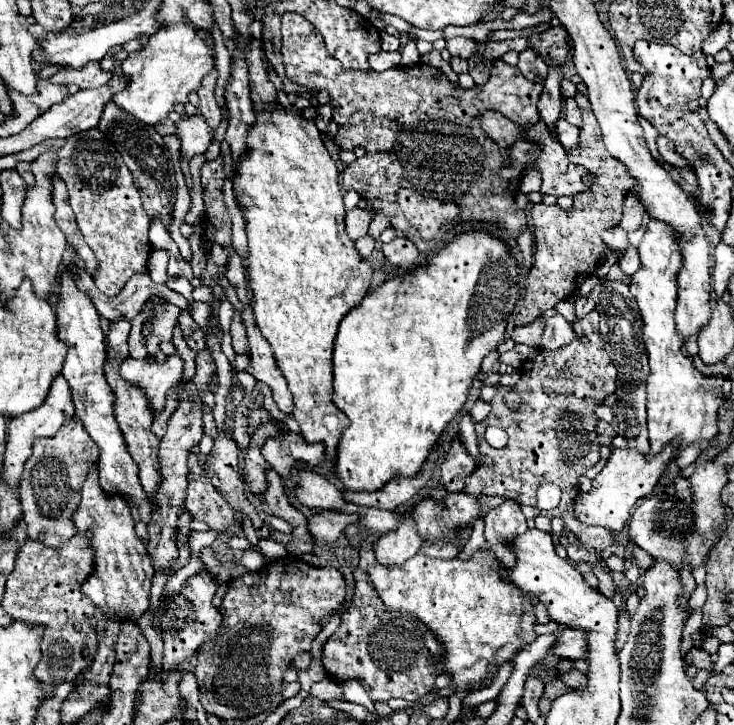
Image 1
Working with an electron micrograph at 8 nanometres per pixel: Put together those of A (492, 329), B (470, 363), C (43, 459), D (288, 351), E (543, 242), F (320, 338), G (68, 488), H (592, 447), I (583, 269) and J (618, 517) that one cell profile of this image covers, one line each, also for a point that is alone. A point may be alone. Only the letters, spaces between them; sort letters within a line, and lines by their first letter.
A B
C G
D F
E I
H
J

